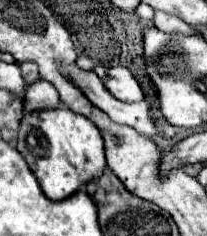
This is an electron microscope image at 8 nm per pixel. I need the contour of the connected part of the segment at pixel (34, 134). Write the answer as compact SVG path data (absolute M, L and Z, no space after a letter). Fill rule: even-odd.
M63 105L59 109L25 113L19 127L17 151L25 157L43 193L51 201L71 197L81 185L95 181L105 171L105 151L99 129L87 117L73 113Z

